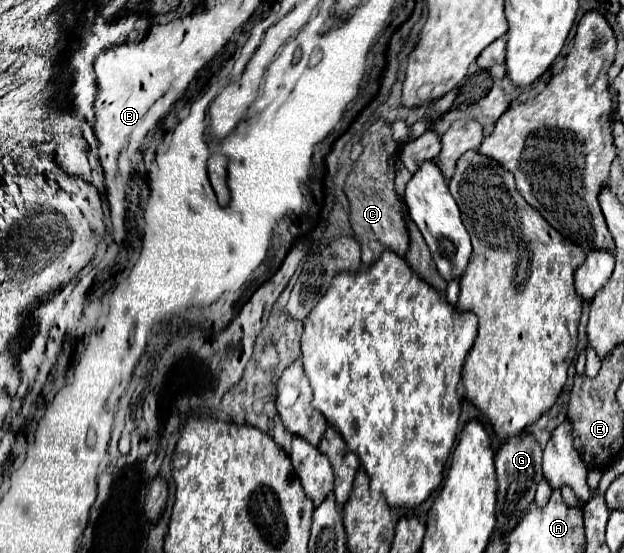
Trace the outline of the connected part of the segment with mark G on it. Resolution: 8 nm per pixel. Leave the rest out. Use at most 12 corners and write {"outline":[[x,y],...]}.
{"outline":[[522,432],[502,444],[496,532],[510,534],[534,500],[542,446]]}

